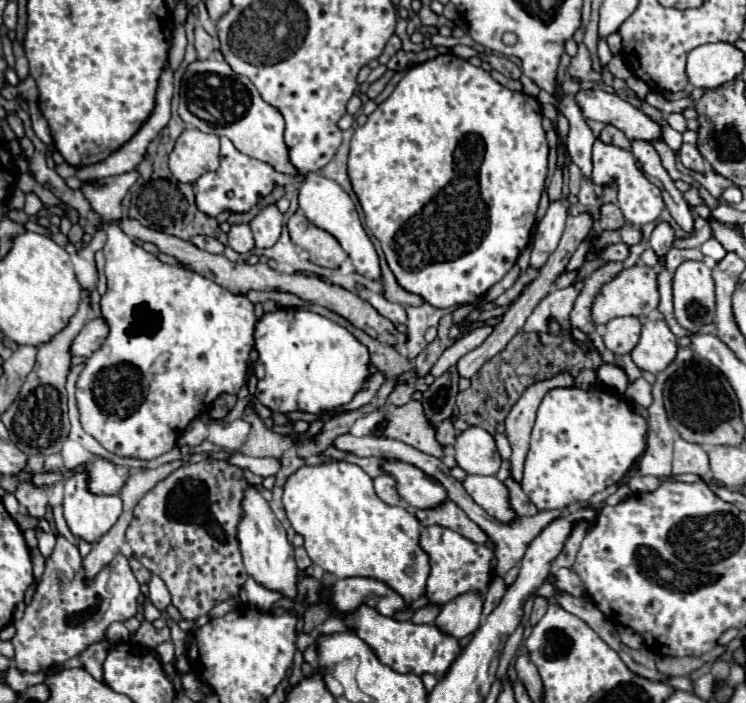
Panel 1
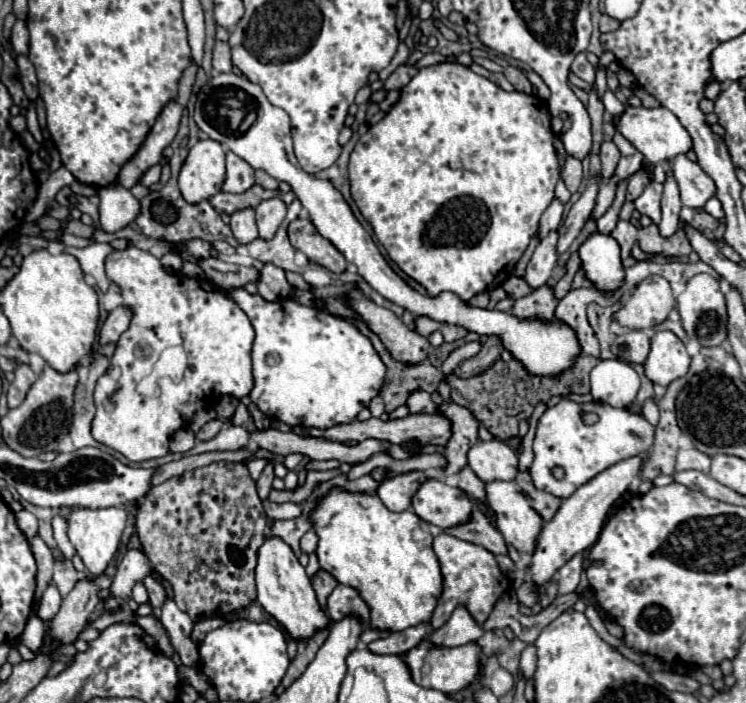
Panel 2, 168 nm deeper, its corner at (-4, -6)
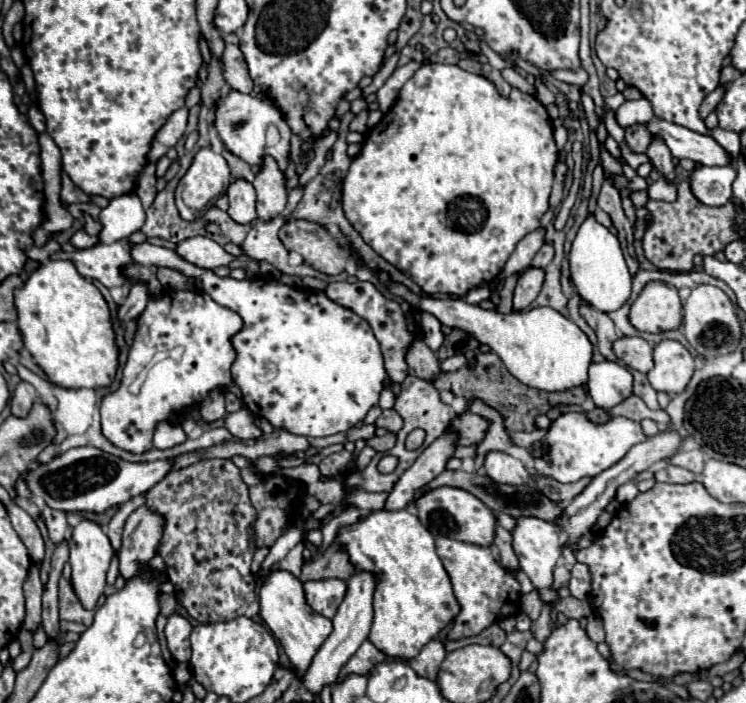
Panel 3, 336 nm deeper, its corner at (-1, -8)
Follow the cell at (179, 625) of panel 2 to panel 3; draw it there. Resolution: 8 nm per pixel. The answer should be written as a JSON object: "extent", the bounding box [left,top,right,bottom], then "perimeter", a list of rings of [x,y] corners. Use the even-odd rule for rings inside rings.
{"extent":[165,612,193,662],"perimeter":[[[175,612],[167,618],[167,626],[165,626],[167,646],[177,662],[189,662],[189,658],[191,658],[191,644],[189,644],[191,630],[193,630],[193,626],[185,616]]]}

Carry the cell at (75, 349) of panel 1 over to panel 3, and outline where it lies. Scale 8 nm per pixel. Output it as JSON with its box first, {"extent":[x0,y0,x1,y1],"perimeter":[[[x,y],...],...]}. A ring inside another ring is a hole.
{"extent":[117,284,149,322],"perimeter":[[[133,284],[127,300],[117,310],[119,322],[135,320],[143,312],[143,308],[147,306],[147,296],[149,296],[147,294],[147,284]]]}

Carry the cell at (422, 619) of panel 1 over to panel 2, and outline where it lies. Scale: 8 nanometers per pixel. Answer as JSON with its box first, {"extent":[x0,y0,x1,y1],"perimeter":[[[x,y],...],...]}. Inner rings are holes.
{"extent":[366,624,432,654],"perimeter":[[[420,624],[414,628],[406,628],[404,632],[390,634],[386,638],[378,638],[378,640],[370,642],[366,648],[374,654],[402,654],[402,652],[408,652],[410,648],[414,648],[428,632],[432,632],[432,626]]]}

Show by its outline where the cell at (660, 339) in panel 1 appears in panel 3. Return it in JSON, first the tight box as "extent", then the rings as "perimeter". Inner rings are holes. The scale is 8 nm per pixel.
{"extent":[647,340,695,394],"perimeter":[[[661,340],[653,350],[655,366],[647,378],[655,390],[677,394],[683,392],[695,372],[695,362],[689,350],[675,340]]]}

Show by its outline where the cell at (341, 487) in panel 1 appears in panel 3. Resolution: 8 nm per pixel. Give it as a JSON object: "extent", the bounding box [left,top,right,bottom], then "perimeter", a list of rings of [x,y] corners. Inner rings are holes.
{"extent":[335,510,459,660],"perimeter":[[[373,510],[361,516],[355,524],[341,526],[335,536],[335,544],[339,546],[341,552],[349,554],[355,572],[371,572],[377,578],[377,588],[373,596],[375,616],[373,616],[369,640],[387,656],[397,656],[405,660],[413,658],[429,640],[433,640],[457,616],[459,604],[457,598],[453,596],[449,576],[439,556],[435,554],[433,536],[411,510],[397,510],[397,512]]]}

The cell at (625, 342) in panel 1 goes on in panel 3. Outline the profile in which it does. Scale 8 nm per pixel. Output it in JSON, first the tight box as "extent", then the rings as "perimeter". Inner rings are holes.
{"extent":[613,336,653,372],"perimeter":[[[623,336],[613,342],[615,356],[629,368],[639,372],[649,372],[653,368],[653,348],[647,340],[639,336]]]}

